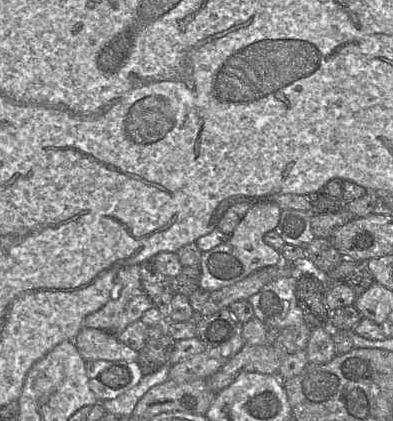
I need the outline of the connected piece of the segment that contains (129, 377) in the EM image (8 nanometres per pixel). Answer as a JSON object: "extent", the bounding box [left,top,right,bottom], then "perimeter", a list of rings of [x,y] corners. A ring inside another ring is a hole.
{"extent":[85,361,143,400],"perimeter":[[[86,361],[85,369],[89,379],[98,378],[109,388],[108,400],[125,393],[143,377],[137,361]]]}

